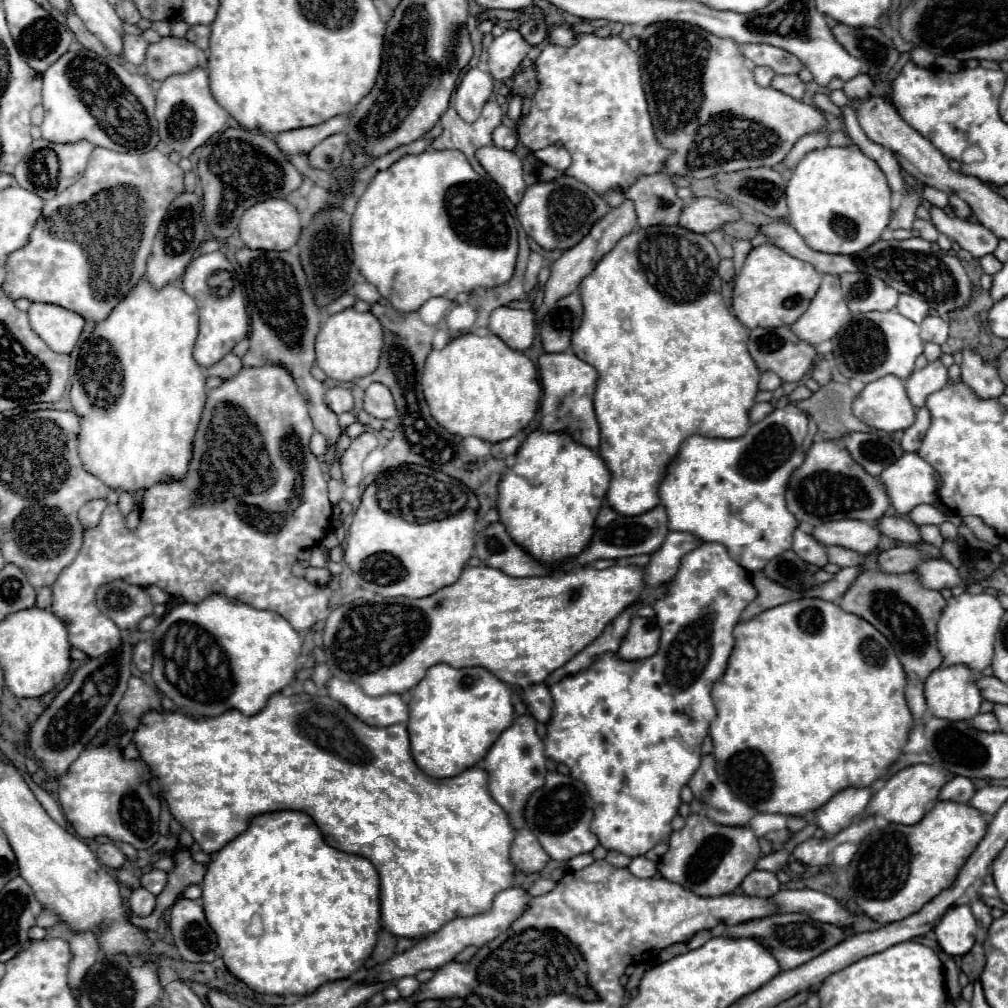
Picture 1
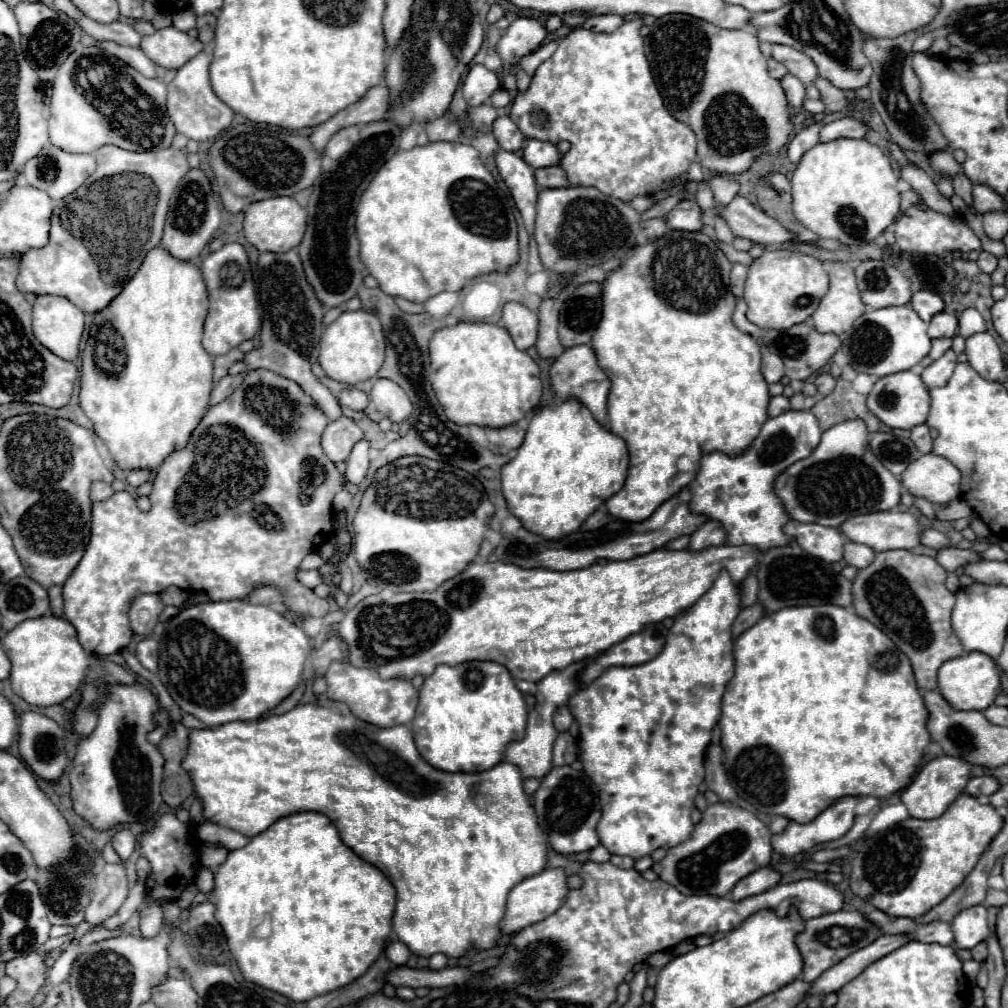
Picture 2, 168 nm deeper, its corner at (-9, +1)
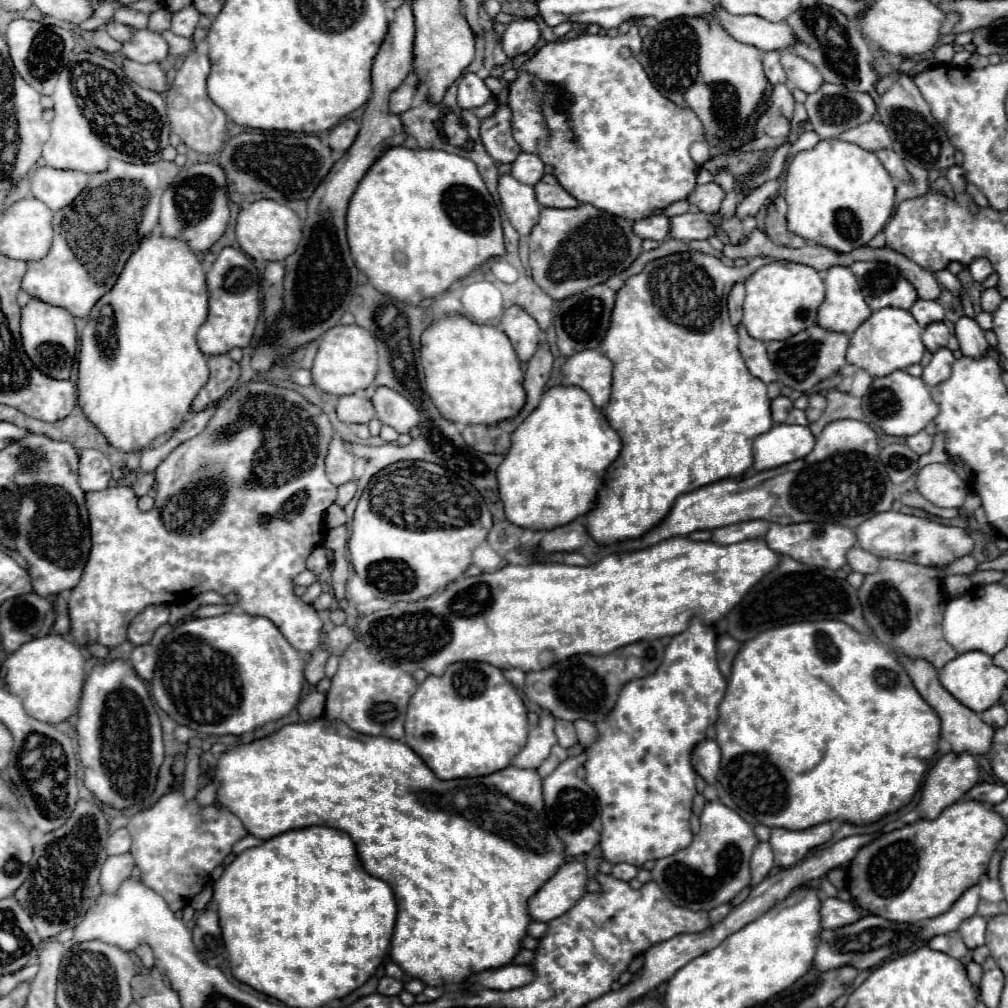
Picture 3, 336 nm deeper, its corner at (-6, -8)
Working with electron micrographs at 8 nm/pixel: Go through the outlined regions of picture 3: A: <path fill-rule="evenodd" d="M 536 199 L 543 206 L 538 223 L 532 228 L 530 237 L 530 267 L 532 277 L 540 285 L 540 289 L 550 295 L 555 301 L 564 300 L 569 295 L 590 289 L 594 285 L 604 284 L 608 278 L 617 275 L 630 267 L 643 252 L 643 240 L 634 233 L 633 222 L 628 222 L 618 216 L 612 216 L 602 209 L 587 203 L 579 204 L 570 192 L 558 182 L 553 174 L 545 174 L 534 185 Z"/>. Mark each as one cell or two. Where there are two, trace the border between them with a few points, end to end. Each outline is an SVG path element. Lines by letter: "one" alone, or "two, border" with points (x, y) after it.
A: two, border (578, 205), (565, 208), (543, 207)

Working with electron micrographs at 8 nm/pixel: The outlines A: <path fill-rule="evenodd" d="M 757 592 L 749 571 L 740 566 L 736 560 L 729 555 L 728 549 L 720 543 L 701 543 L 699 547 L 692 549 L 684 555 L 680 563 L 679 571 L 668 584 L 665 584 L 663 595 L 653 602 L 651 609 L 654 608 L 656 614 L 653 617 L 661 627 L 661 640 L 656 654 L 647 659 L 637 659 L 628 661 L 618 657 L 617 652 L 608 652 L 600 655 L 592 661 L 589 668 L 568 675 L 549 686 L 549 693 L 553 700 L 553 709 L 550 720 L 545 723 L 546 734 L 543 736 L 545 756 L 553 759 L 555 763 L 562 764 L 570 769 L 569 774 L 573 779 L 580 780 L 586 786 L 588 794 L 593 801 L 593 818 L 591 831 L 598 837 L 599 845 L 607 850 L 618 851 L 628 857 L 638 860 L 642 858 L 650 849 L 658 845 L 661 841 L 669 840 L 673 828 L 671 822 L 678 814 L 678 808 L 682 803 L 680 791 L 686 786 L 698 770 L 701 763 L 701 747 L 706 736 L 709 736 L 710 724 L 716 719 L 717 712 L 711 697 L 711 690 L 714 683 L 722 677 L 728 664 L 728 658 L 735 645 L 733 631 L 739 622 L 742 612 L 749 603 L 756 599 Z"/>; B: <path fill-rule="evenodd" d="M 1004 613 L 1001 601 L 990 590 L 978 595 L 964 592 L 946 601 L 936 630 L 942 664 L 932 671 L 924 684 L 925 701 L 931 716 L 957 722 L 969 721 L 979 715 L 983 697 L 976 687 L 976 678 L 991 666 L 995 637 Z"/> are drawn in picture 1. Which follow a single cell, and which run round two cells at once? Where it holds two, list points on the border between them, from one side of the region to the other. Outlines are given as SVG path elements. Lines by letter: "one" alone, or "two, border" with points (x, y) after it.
A: one
B: two, border (939, 668), (951, 664), (966, 664), (978, 674)

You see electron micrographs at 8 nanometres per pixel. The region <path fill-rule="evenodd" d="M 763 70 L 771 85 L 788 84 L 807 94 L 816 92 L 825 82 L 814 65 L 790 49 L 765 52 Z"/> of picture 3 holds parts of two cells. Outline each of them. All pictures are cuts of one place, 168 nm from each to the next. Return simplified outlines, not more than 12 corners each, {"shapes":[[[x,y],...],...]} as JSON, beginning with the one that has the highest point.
{"shapes":[[[790,49],[781,65],[788,85],[804,93],[825,82],[814,65]],[[780,51],[763,54],[763,70],[771,85],[788,84]]]}

